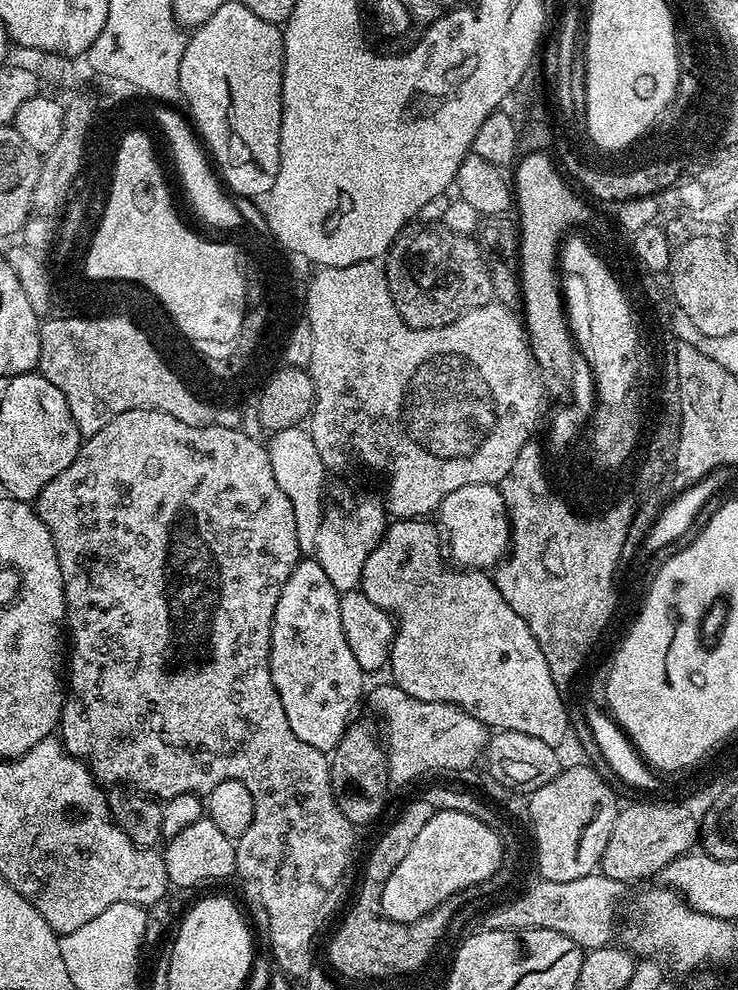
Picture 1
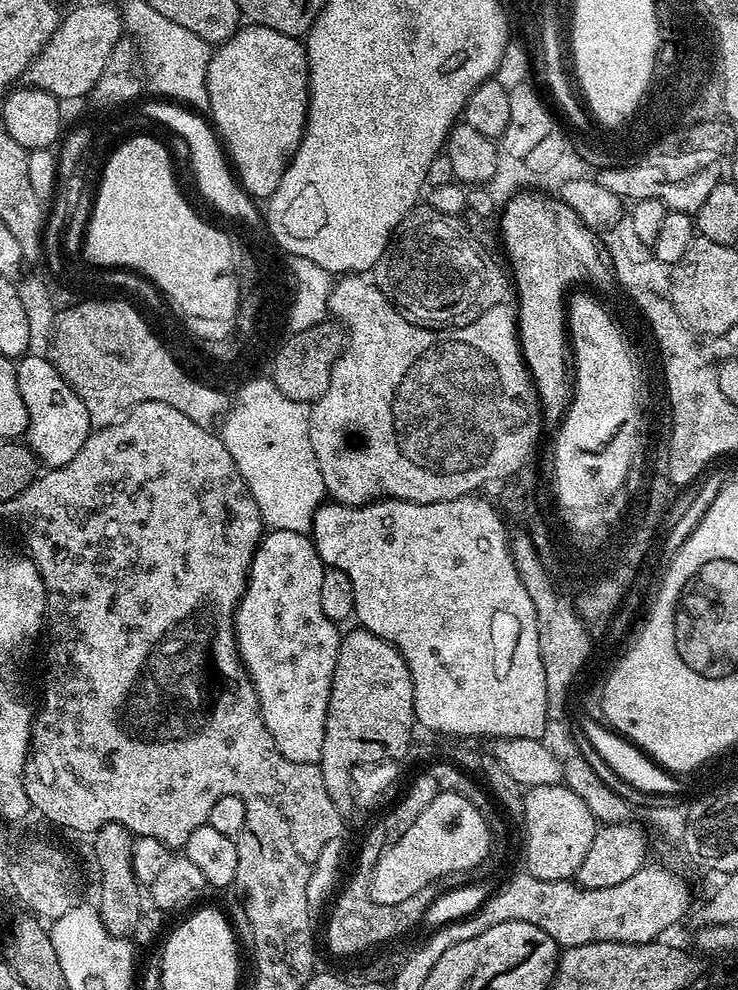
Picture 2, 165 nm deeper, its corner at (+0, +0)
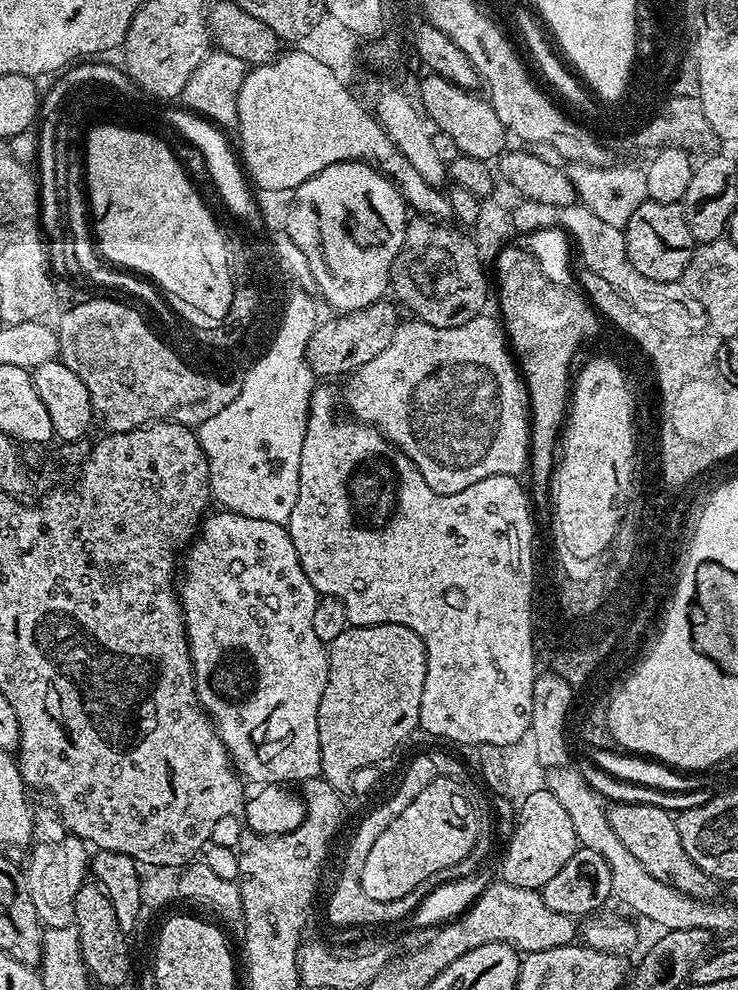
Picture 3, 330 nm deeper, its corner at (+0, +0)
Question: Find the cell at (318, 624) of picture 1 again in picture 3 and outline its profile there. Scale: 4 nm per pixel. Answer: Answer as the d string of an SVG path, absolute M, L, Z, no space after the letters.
M213 511L205 519L196 539L187 549L182 560L182 579L178 584L180 605L184 607L184 623L188 627L188 649L192 655L192 673L196 676L196 696L200 699L204 711L211 716L217 734L228 747L228 755L231 756L236 771L245 781L253 780L256 786L288 786L292 784L291 780L297 780L297 782L313 780L321 775L318 702L322 702L322 690L326 690L328 677L328 649L318 638L318 634L314 634L314 610L318 593L314 590L310 578L306 578L306 570L302 568L298 550L294 548L294 542L285 525L278 522L262 522L262 518L246 518L237 512L218 511L220 512Z

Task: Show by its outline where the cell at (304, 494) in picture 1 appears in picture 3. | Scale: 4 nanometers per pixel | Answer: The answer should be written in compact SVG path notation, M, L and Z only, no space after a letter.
M276 348L265 356L260 364L253 369L252 375L248 377L245 384L243 395L240 400L236 400L226 412L214 414L214 418L206 418L206 422L198 425L198 435L200 437L200 445L202 446L206 458L208 459L208 469L210 470L210 480L212 482L212 493L215 501L222 505L229 512L237 512L246 518L262 518L262 522L278 522L287 525L290 518L290 510L294 510L294 502L298 502L298 486L300 485L300 467L302 466L302 442L306 438L306 428L308 426L308 411L310 410L310 398L312 397L312 389L314 387L314 377L306 352L298 352L298 350L284 350L284 352L276 352Z

